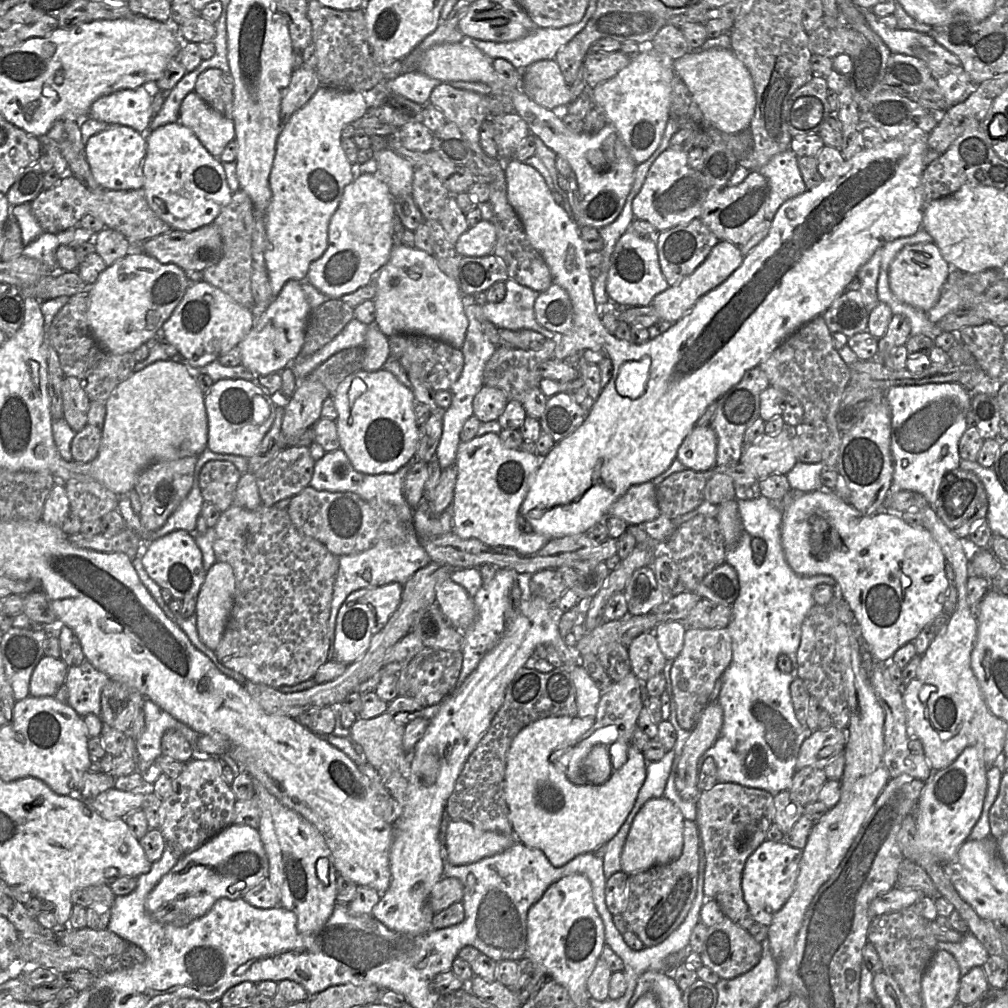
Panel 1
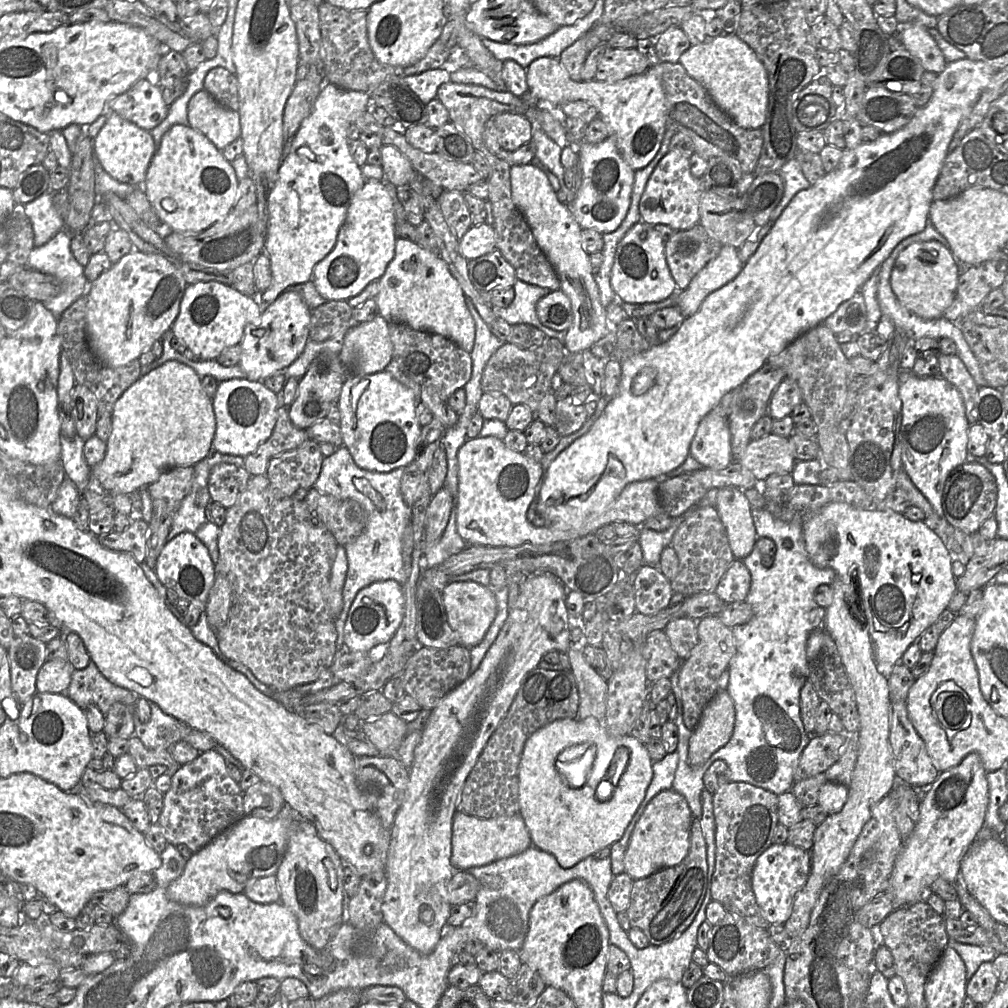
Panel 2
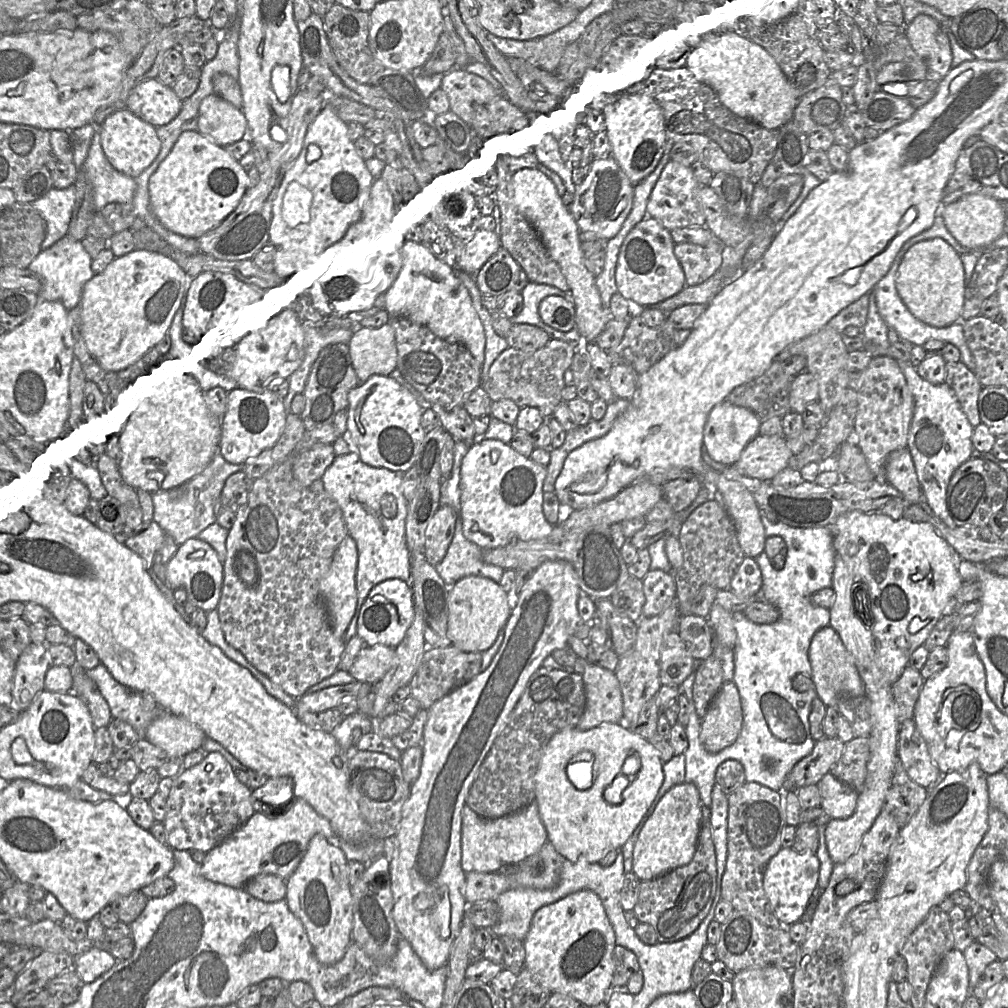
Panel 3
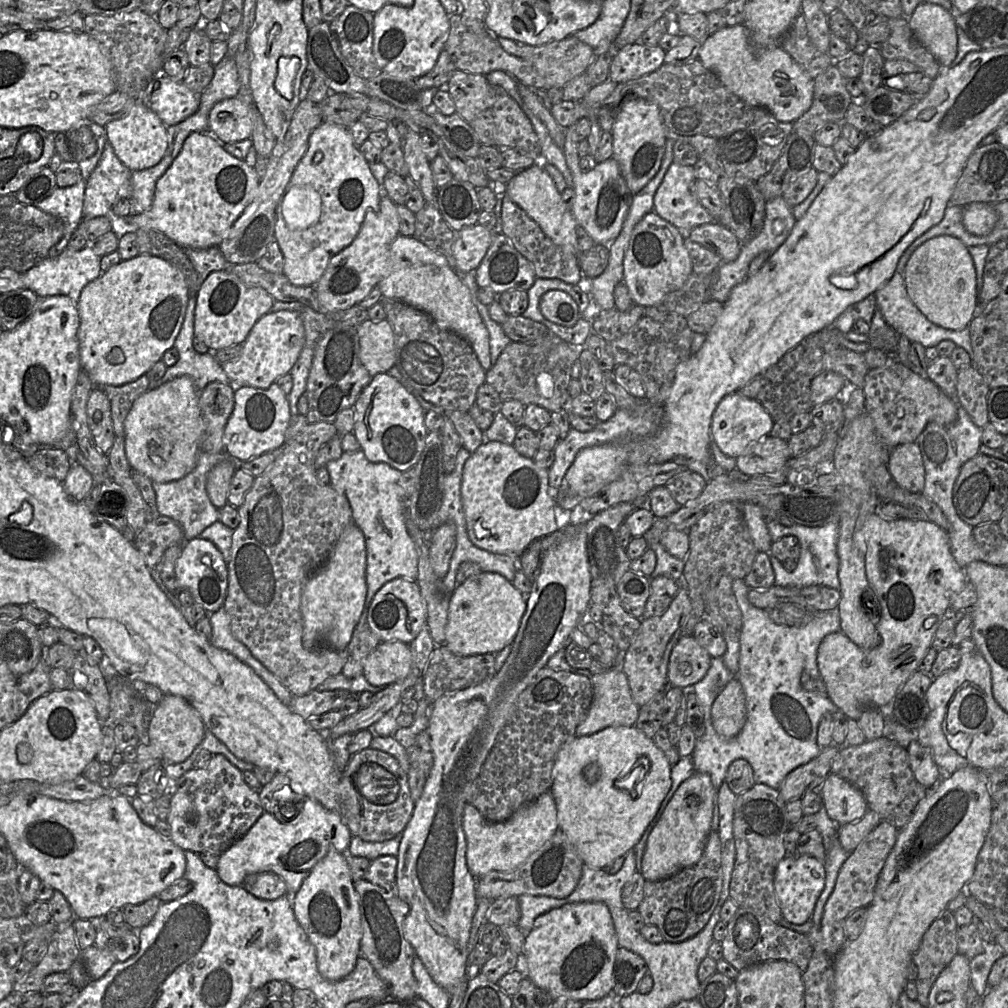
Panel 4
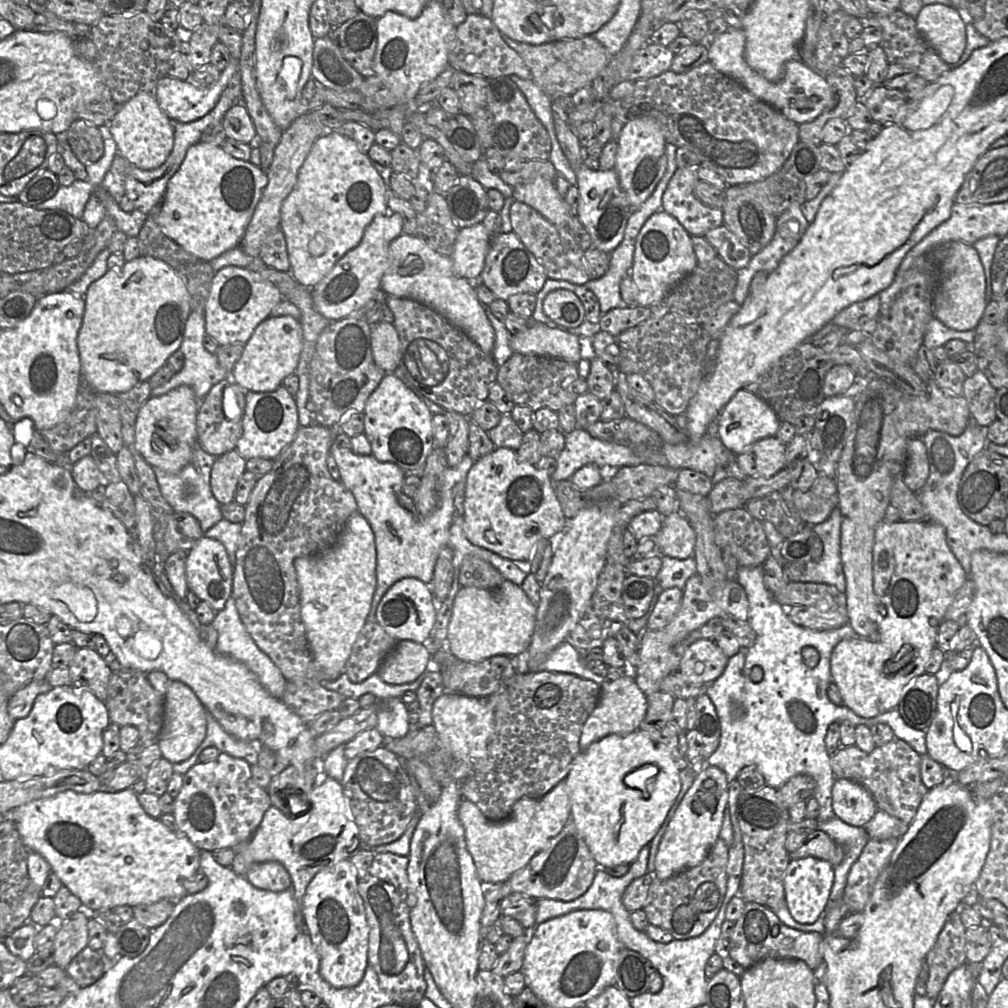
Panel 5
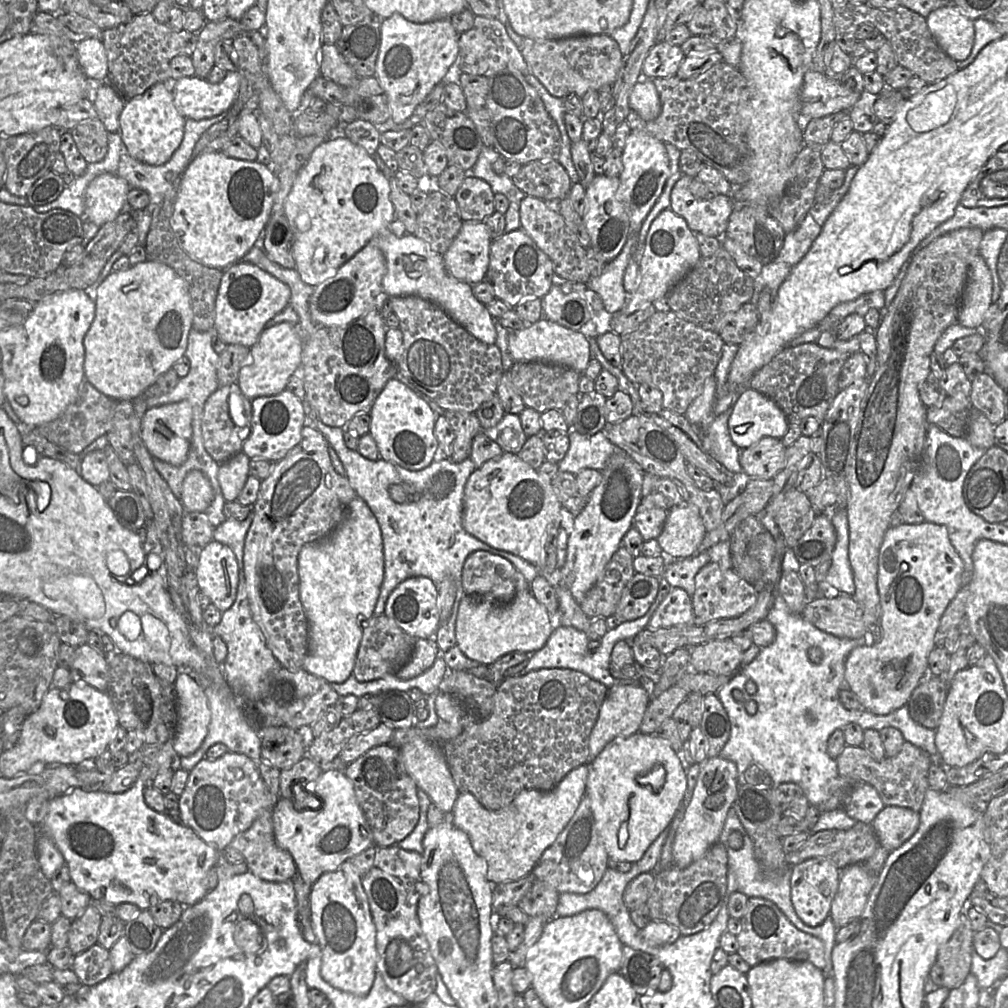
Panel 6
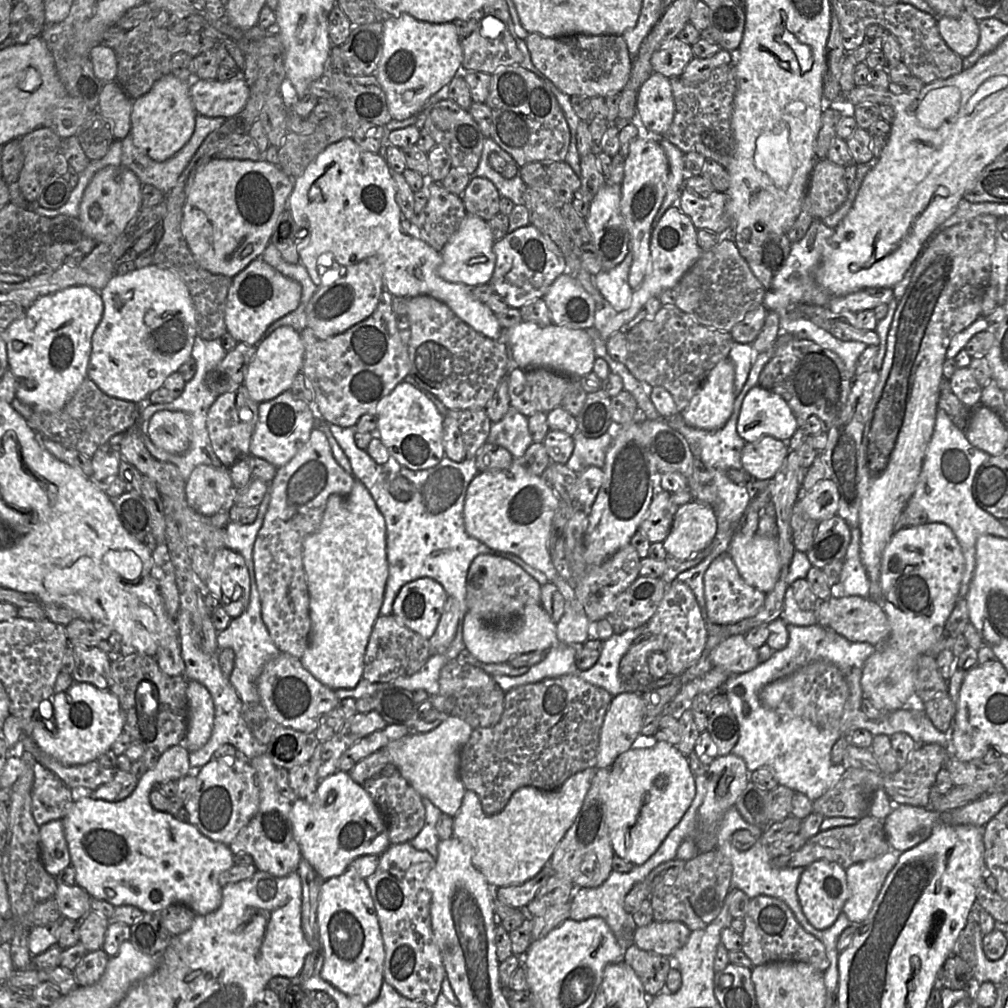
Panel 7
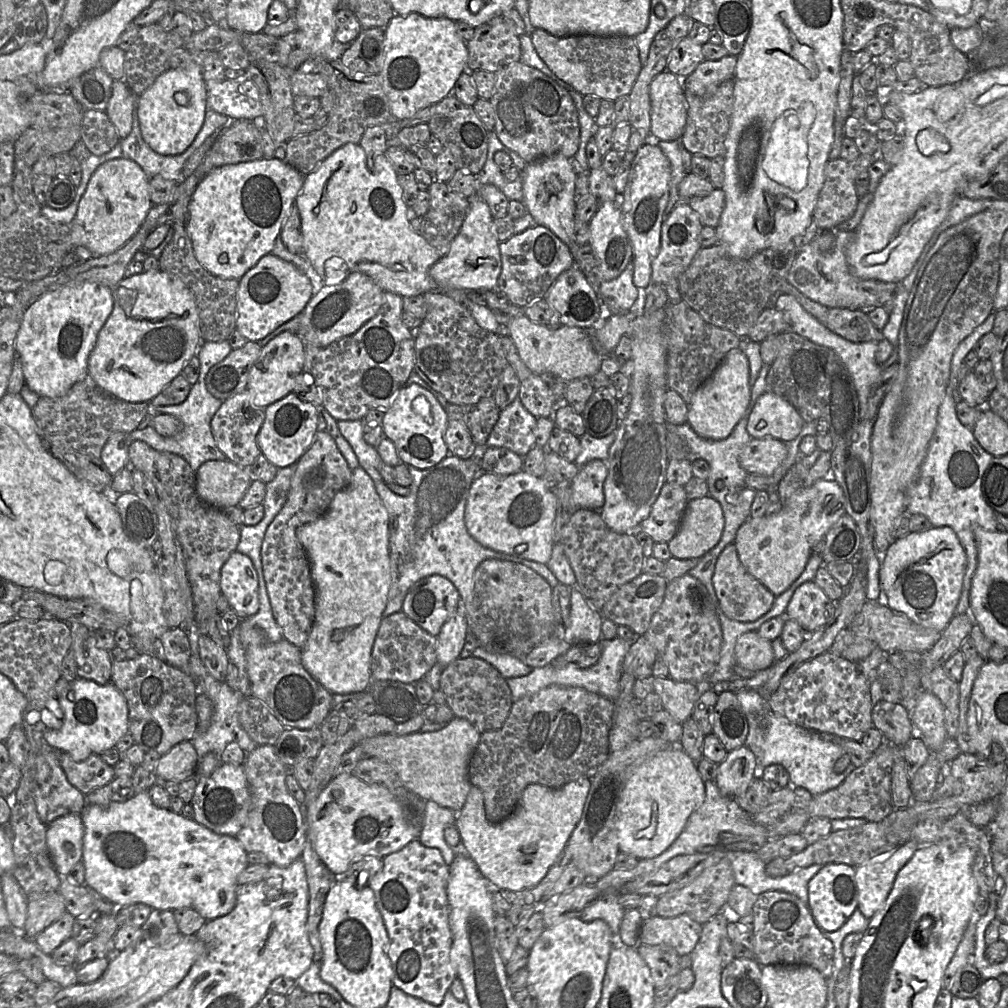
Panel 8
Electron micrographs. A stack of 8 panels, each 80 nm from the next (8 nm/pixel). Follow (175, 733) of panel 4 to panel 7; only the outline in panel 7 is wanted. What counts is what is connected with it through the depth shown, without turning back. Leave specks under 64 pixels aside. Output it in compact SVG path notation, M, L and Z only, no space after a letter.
M189 680L186 690L188 700L188 725L182 744L195 752L209 740L214 725L215 709L209 691L197 681Z

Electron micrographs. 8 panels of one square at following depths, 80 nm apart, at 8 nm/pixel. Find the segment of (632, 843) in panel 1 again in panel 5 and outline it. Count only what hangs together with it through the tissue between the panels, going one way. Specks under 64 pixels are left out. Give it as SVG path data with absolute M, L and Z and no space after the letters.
M715 766L700 769L684 795L659 843L655 858L655 878L668 879L701 864L719 838L728 802L726 774Z

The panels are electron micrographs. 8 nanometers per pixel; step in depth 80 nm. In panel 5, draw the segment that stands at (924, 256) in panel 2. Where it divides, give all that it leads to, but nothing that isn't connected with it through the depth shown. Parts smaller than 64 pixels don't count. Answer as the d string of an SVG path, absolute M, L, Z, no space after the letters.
M951 241L935 248L939 282L933 298L933 315L956 331L974 330L987 306L986 278L980 257L971 244Z

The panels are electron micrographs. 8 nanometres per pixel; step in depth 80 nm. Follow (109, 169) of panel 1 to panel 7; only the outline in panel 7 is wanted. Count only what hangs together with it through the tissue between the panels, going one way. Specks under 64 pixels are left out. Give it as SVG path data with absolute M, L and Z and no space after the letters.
M171 73L157 80L143 96L133 101L131 131L134 145L156 162L164 162L178 153L191 139L198 115L189 88L195 77L181 80Z

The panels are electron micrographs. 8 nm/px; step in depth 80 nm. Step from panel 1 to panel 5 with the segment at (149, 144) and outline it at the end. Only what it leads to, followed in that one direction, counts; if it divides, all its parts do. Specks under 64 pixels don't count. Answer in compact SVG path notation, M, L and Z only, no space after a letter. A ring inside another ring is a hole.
M198 142L189 147L180 168L169 180L155 222L185 251L209 263L239 246L267 182L267 174L259 166L232 157L220 146ZM101 187L95 190L95 195L103 203L106 209L106 216L115 222L118 231L125 233L129 237L138 237L148 218L147 214L137 209L131 212L123 211L118 202Z

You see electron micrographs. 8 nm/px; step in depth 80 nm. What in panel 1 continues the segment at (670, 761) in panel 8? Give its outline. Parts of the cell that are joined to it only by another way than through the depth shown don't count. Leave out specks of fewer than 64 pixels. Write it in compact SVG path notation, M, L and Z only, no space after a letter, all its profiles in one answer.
M565 716L564 717L550 717L550 718L545 718L545 719L538 720L538 721L528 725L522 731L519 732L519 734L513 739L513 741L511 743L511 746L510 746L510 748L508 750L508 753L507 753L507 757L506 757L506 771L505 771L505 799L506 799L506 803L507 803L508 810L509 810L508 815L509 815L509 819L511 821L511 824L512 824L513 834L515 835L517 840L522 842L524 845L526 845L528 847L532 847L532 848L536 848L536 849L541 850L546 855L546 857L548 858L548 860L550 861L550 863L554 867L562 867L562 866L566 865L568 862L570 862L576 856L578 856L580 854L584 854L584 853L593 852L593 850L595 850L597 847L602 846L602 845L606 845L618 833L619 829L624 824L625 820L627 819L629 813L631 812L631 810L632 810L632 808L633 808L633 806L635 804L635 801L636 801L637 795L639 793L639 790L641 789L641 787L642 787L642 785L643 785L643 783L644 783L644 781L646 779L647 763L648 762L646 761L643 752L638 750L636 747L634 747L632 745L629 745L629 747L628 747L626 762L619 769L614 771L611 774L611 776L603 784L593 784L593 777L596 776L596 774L595 774L596 763L595 763L595 765L593 767L590 767L589 770L586 772L586 777L581 777L581 775L579 773L578 773L578 776L572 776L575 780L570 780L567 777L567 775L565 774L565 769L568 769L568 767L564 768L564 770L559 770L553 763L551 763L550 756L555 751L561 750L563 748L566 748L568 746L573 745L573 743L575 741L580 739L584 734L586 734L591 729L591 727L594 724L594 721L595 721L594 717L579 717L579 716L575 716L575 717L565 717Z

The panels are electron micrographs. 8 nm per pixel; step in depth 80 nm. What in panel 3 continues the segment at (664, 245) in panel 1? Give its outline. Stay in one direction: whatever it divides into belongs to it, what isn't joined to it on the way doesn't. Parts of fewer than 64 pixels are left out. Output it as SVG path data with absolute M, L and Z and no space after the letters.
M722 243L675 244L674 254L683 268L686 286L695 286L713 276L721 268L723 249Z

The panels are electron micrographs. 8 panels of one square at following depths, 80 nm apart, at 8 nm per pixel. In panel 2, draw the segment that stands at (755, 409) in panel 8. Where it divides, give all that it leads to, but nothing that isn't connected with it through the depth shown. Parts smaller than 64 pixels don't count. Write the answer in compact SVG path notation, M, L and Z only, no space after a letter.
M710 411L699 423L689 455L703 468L723 469L733 462L731 434L725 415Z

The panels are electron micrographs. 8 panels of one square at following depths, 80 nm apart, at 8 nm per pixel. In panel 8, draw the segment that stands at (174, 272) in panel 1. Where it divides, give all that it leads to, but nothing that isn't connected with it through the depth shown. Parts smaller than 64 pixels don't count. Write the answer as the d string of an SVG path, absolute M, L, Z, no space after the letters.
M160 269L125 277L112 292L113 311L89 356L88 375L118 399L150 402L182 373L201 344L194 295L178 277Z

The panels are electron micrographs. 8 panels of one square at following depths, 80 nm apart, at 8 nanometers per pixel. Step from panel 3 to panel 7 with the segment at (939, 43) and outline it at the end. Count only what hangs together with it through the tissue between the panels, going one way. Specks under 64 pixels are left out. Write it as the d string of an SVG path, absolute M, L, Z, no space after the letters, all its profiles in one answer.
M963 12L959 17L938 17L939 32L956 54L962 58L970 56L976 49L979 38L979 21Z

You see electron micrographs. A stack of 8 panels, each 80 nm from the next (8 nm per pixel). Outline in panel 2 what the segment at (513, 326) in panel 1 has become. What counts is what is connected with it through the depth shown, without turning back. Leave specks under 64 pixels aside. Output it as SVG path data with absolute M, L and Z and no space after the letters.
M520 280L515 282L513 288L515 291L513 302L505 308L491 306L494 315L504 319L511 326L523 323L533 325L549 338L556 338L564 343L566 331L556 331L544 326L536 313L537 302L550 290Z

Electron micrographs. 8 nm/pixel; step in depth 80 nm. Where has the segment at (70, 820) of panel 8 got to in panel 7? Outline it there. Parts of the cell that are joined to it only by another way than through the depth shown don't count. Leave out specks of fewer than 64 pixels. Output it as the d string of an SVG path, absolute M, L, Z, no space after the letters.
M61 819L40 826L40 852L46 871L54 877L66 867L71 866L70 853Z

